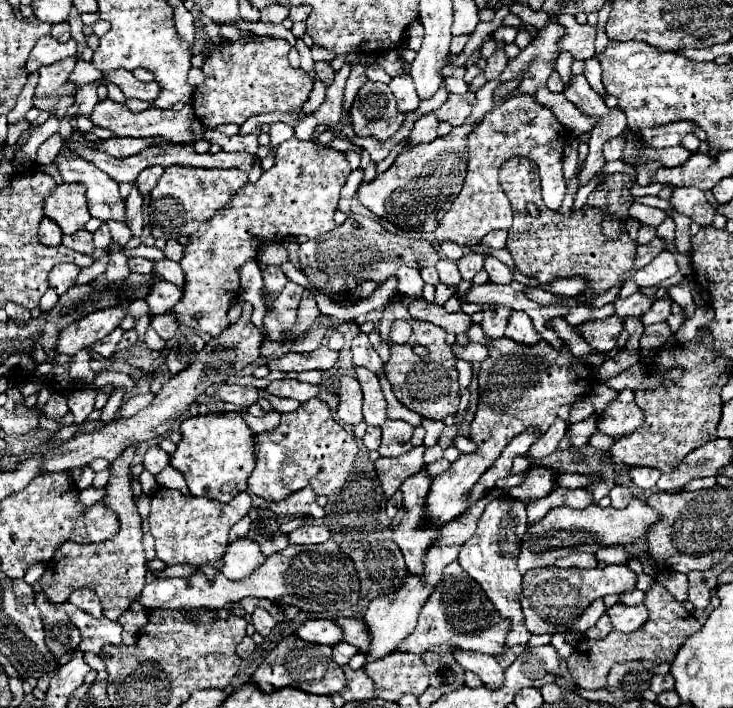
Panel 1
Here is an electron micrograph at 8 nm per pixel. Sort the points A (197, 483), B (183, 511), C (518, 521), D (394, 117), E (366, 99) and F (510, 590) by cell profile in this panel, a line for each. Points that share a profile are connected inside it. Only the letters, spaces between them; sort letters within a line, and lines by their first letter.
A
B
C F
D E

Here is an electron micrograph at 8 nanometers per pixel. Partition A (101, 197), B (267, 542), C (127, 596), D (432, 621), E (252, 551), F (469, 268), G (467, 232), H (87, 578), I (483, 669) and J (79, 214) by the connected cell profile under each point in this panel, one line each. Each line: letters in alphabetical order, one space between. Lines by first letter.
A
B
C H
D
E
F
G
I
J

